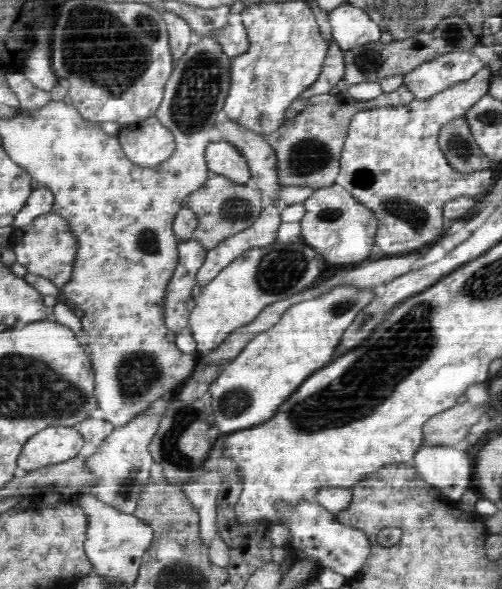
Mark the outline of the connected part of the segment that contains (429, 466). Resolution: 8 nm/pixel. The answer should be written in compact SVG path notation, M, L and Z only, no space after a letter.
M421 446L410 464L415 467L422 484L436 487L451 499L461 499L471 489L473 459L453 446Z

